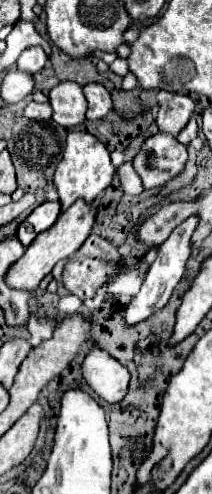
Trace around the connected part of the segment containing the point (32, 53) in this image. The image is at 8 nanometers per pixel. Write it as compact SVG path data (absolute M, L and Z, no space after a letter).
M28 47L28 49L22 51L22 55L20 55L20 59L18 59L16 65L18 65L20 71L38 73L44 67L46 59L48 59L48 55L44 53L42 47Z

